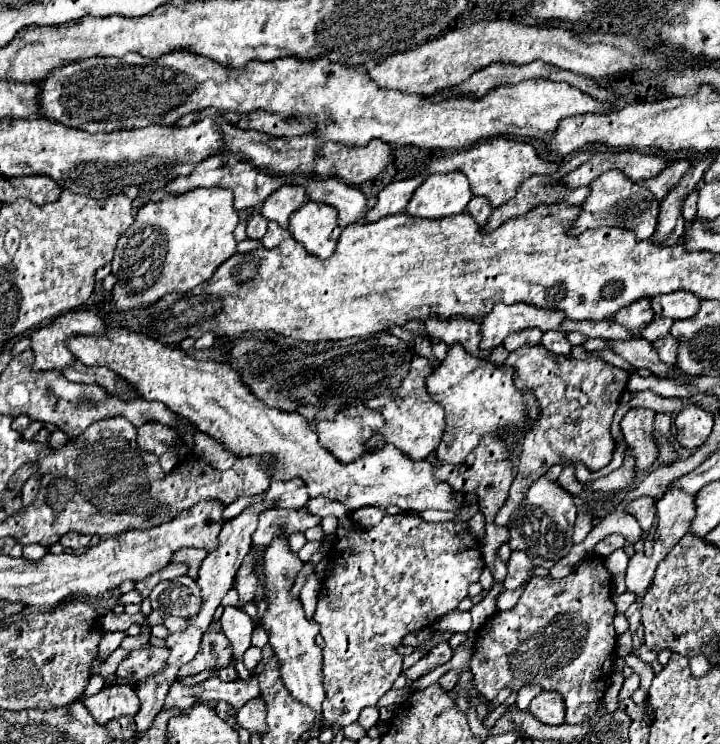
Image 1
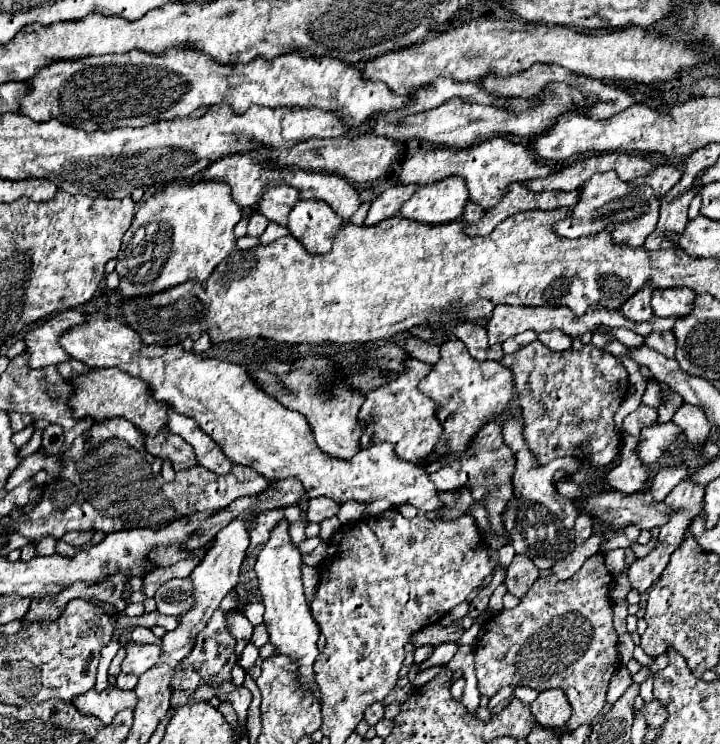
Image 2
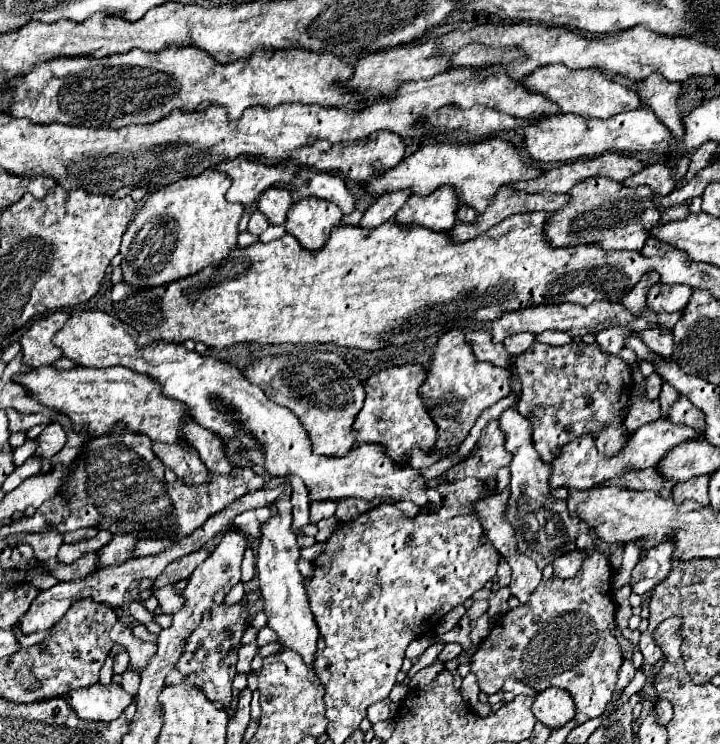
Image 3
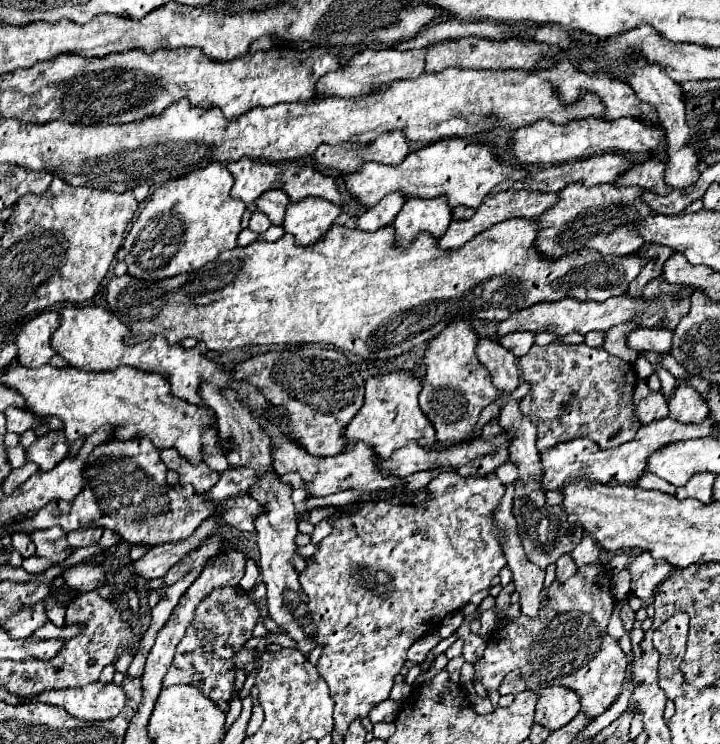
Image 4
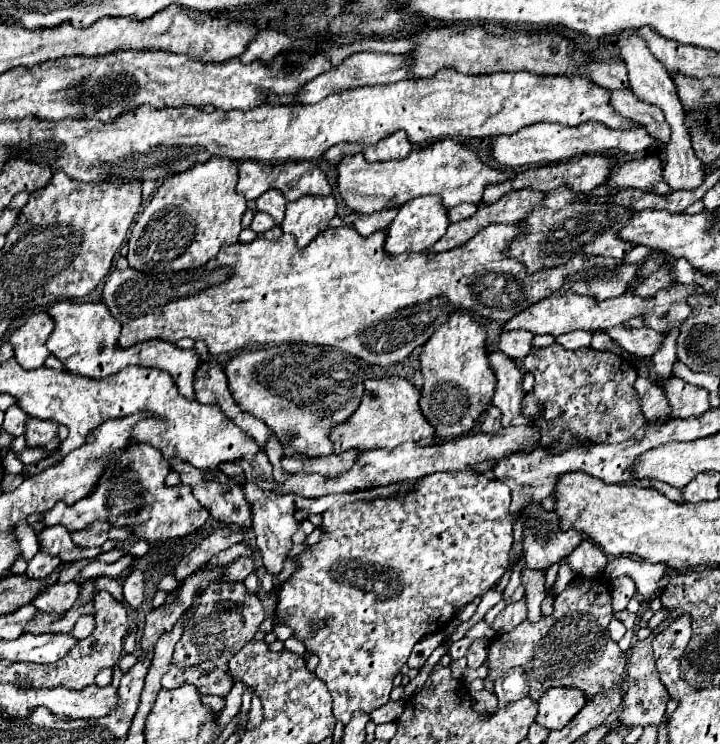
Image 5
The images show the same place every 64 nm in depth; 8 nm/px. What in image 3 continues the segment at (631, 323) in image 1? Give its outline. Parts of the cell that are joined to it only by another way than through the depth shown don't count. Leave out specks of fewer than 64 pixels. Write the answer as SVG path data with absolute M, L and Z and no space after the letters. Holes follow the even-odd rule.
M650 272L650 274L646 274L646 276L642 276L640 278L640 282L624 296L624 300L622 300L622 304L632 312L632 314L636 314L636 316L640 316L640 312L644 312L644 308L648 306L646 304L646 294L648 294L648 288L652 288L652 284L656 284L658 282L658 274L656 272Z

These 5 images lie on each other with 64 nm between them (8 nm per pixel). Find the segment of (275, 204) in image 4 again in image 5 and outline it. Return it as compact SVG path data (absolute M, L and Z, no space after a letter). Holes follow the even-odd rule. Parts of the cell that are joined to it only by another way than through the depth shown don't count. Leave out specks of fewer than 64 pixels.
M268 190L268 192L264 192L264 194L256 200L256 208L258 208L258 212L270 214L276 224L282 224L282 220L284 220L284 210L286 210L286 200L284 200L282 192Z

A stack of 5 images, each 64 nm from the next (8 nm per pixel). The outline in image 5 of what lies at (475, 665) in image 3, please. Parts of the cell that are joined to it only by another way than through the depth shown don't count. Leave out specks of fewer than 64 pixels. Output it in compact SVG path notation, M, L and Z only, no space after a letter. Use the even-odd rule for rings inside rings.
M604 576L594 578L574 578L560 594L554 596L554 612L550 616L542 616L536 624L524 620L518 628L494 636L488 646L488 656L484 666L488 668L486 680L496 680L506 674L510 668L522 666L526 670L526 678L530 682L530 696L538 700L544 690L552 686L568 686L578 688L584 692L586 700L590 702L596 694L606 694L610 690L622 688L624 670L626 670L626 654L618 648L618 644L610 638L608 622L612 620L612 596L610 586Z

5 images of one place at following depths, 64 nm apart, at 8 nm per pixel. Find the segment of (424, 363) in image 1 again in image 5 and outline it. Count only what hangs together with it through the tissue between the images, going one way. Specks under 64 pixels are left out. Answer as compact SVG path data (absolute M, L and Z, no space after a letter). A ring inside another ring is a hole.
M402 376L366 380L364 398L358 410L344 424L338 424L336 428L332 428L334 452L340 454L348 448L392 450L406 440L414 440L420 446L432 446L436 438L434 428L428 424L428 420L420 412L418 398L420 398L420 390Z

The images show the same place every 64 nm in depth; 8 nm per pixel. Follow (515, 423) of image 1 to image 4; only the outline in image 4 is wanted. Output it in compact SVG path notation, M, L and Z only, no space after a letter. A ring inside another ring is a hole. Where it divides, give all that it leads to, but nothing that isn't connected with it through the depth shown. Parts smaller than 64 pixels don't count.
M454 322L444 328L424 354L426 376L422 380L420 408L434 424L440 446L468 440L482 408L500 398L500 390L492 384L492 374L476 358L476 332L466 322Z

